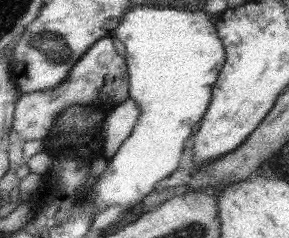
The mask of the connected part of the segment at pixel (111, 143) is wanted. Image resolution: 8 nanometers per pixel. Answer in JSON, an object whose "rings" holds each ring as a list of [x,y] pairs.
{"rings":[[[132,99],[120,103],[106,115],[104,119],[104,155],[106,157],[112,157],[116,153],[116,147],[130,135],[138,115],[140,115],[140,109]]]}

